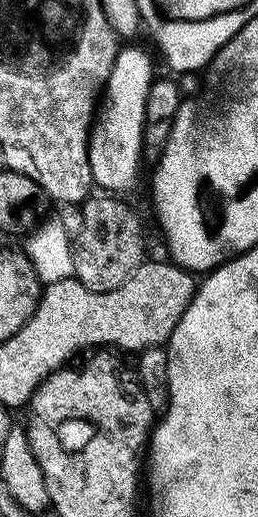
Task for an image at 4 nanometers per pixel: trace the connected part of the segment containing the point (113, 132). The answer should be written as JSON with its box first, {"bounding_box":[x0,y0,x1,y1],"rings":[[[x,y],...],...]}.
{"bounding_box":[87,46,153,193],"rings":[[[120,46],[113,61],[113,69],[107,78],[107,86],[101,96],[102,103],[91,125],[91,137],[87,141],[91,181],[96,188],[107,193],[131,191],[139,183],[139,162],[144,162],[143,126],[145,125],[145,97],[153,82],[151,59],[139,47]]]}

